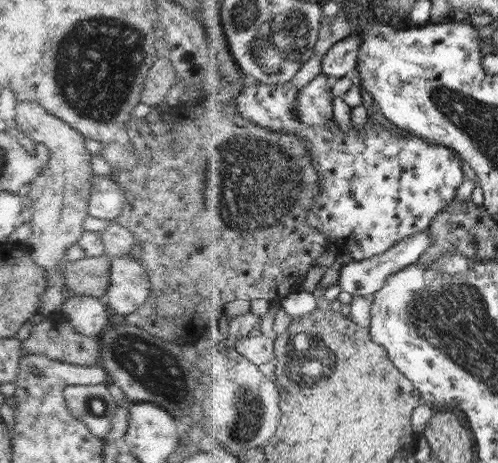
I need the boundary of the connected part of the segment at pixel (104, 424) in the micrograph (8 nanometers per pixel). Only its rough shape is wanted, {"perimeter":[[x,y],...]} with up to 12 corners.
{"perimeter":[[100,384],[63,388],[67,409],[96,436],[111,431],[118,404]]}

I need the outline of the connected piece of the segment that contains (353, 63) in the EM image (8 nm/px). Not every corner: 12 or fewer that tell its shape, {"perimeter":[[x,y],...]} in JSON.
{"perimeter":[[358,34],[332,47],[323,74],[349,78],[365,40]]}

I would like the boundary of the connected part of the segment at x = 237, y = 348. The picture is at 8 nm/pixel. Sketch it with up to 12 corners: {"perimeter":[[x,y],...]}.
{"perimeter":[[239,338],[230,350],[274,378],[278,358],[272,338]]}

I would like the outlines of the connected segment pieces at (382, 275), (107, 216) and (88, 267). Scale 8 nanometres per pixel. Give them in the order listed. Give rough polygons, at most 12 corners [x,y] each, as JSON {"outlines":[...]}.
{"outlines":[[[420,232],[383,255],[344,264],[344,292],[374,298],[434,245]],[[96,176],[88,215],[116,222],[126,191],[114,176]],[[110,259],[67,262],[65,284],[80,296],[104,299]]]}

